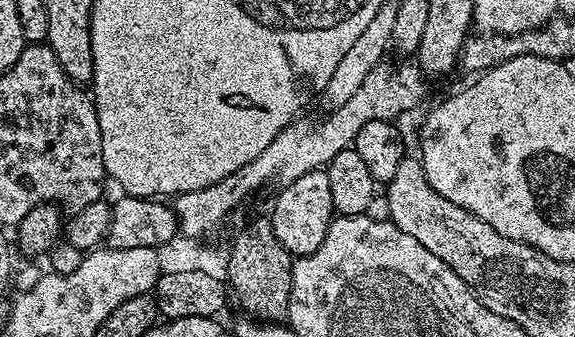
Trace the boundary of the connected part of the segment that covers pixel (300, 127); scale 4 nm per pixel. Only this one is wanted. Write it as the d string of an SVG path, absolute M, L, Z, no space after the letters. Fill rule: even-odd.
M402 60L399 66L390 67L381 64L368 76L364 76L364 84L353 94L347 102L340 104L340 108L329 111L323 122L302 122L295 120L283 128L280 136L256 156L244 168L232 172L232 176L224 176L216 184L208 188L200 188L196 192L179 194L173 199L174 215L178 218L178 229L183 235L205 239L205 234L210 234L245 198L253 196L257 190L278 182L279 187L292 184L292 180L300 180L304 172L321 170L329 166L332 156L336 152L351 149L354 145L356 132L368 124L368 120L398 120L401 114L414 110L426 98L427 75L422 69L410 60Z

